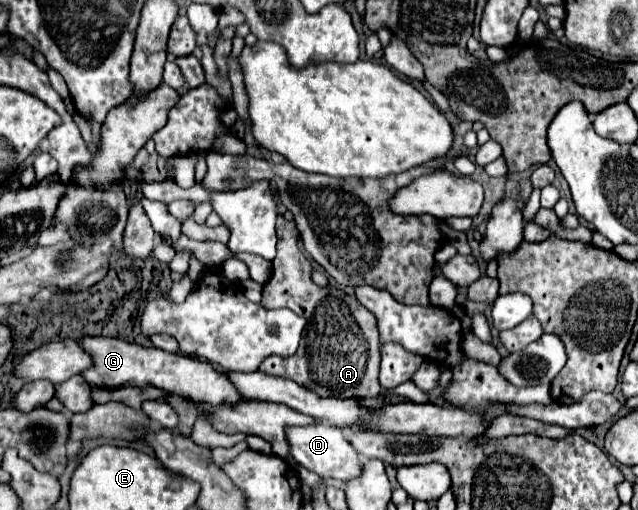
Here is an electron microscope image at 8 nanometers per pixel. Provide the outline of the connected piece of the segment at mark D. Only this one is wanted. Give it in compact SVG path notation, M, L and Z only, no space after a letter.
M315 423L315 425L305 425L305 427L285 427L287 433L287 443L289 443L289 453L291 457L305 469L331 479L353 479L359 473L359 463L361 457L359 453L347 445L347 439L343 435L343 431L339 431L337 427L325 425L325 423Z

